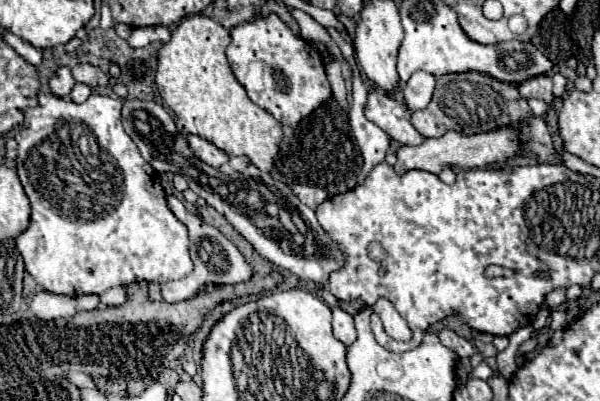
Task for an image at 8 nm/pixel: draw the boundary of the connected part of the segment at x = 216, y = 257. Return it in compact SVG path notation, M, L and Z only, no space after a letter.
M167 196L167 204L171 208L171 212L189 228L189 240L191 240L191 260L195 264L193 272L181 280L175 282L167 282L163 284L161 292L163 298L167 302L183 302L183 300L191 300L195 298L207 284L239 284L239 282L247 282L253 276L253 268L251 264L245 260L245 256L239 252L239 248L227 240L217 228L205 224L195 212L191 212L181 200L177 200L175 196Z

